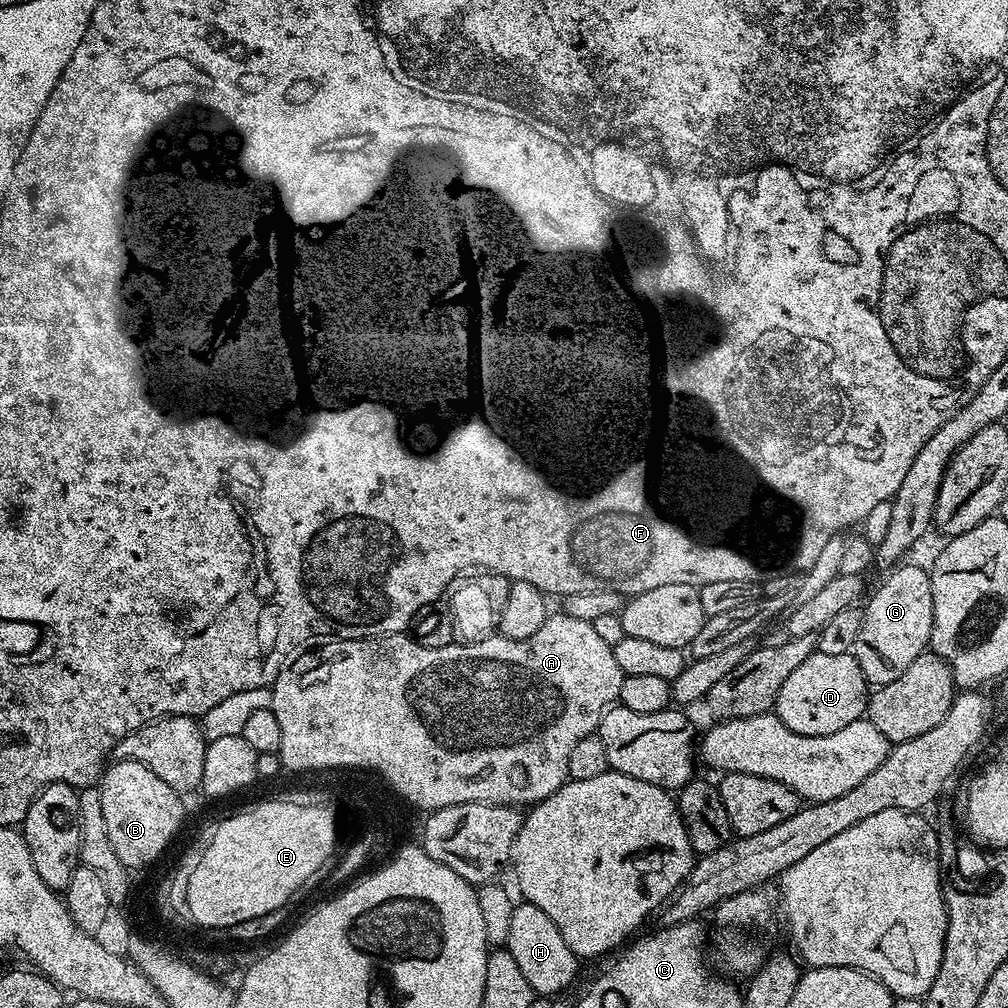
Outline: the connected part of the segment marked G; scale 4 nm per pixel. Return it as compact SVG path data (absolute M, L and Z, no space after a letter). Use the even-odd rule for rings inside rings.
M901 563L887 573L888 576L876 588L876 593L863 605L864 617L858 629L854 655L869 685L879 686L894 682L918 654L922 654L932 642L934 626L934 598L932 578L927 567Z

